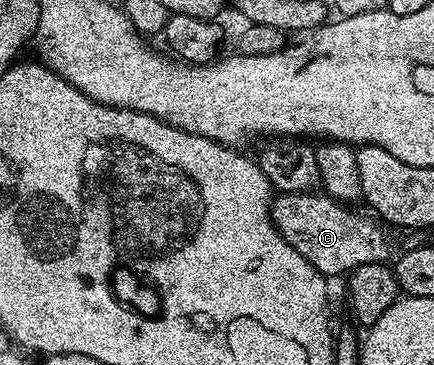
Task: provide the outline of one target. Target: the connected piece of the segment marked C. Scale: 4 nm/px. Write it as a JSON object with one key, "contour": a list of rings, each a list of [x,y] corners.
{"contour":[[[318,191],[285,192],[276,195],[271,202],[271,223],[322,276],[334,278],[344,272],[350,274],[365,263],[386,261],[387,236],[384,225],[370,215],[354,212],[354,207],[339,203],[332,196]]]}

